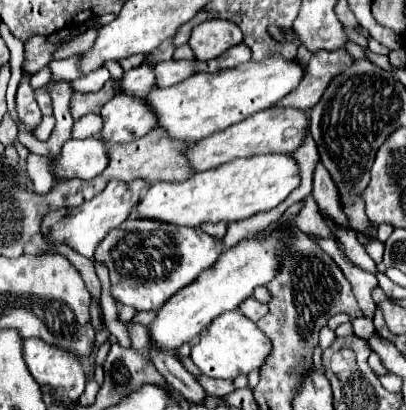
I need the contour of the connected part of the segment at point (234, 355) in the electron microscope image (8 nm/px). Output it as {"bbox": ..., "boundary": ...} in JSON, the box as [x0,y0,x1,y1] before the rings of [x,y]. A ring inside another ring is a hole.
{"bbox":[191,312,271,380],"boundary":[[[227,312],[211,322],[207,334],[191,350],[191,360],[199,366],[199,370],[209,378],[225,378],[233,380],[239,374],[249,374],[253,370],[261,370],[265,366],[271,350],[269,338],[257,328],[255,322],[237,312]]]}

